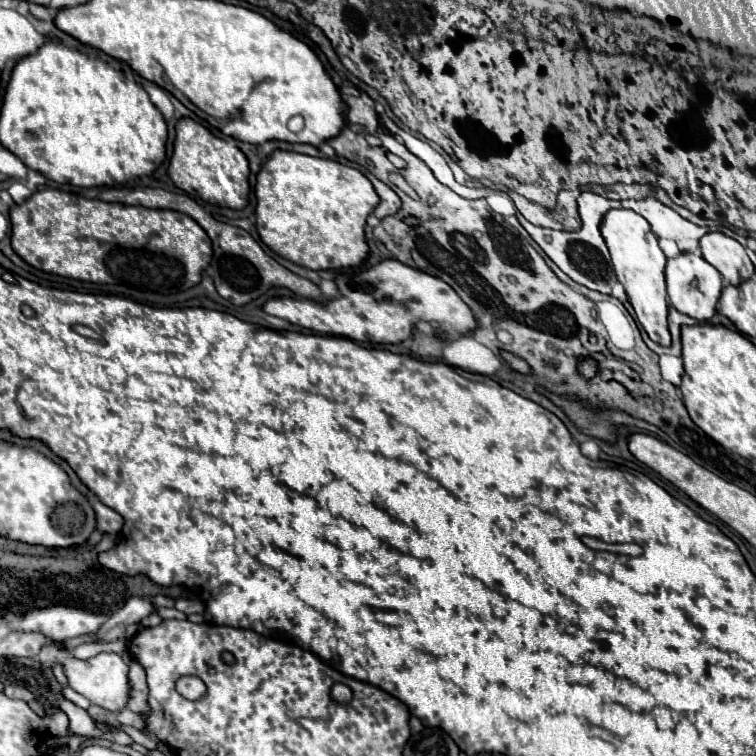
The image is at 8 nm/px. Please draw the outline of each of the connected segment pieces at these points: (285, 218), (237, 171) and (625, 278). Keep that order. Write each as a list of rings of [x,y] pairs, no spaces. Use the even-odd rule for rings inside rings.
[[[274,150],[256,176],[254,194],[256,230],[278,256],[312,270],[358,266],[368,256],[364,226],[380,198],[360,170],[328,158]]]
[[[192,118],[178,120],[174,152],[168,164],[168,176],[180,190],[210,204],[240,210],[248,202],[248,174],[248,160],[234,144],[216,138],[208,128],[204,128]]]
[[[612,208],[604,214],[600,222],[600,232],[610,250],[610,258],[612,258],[618,282],[624,286],[628,294],[628,302],[632,304],[640,324],[644,326],[644,330],[654,342],[662,346],[670,346],[670,332],[666,322],[666,316],[668,316],[666,280],[664,280],[666,256],[660,250],[656,234],[652,232],[650,224],[634,210]]]

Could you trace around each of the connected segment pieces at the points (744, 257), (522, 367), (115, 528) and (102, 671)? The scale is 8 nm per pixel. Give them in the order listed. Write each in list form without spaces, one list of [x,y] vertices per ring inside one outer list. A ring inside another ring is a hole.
[[[708,232],[700,238],[702,256],[710,262],[726,282],[738,286],[754,276],[754,264],[750,262],[746,248],[724,232]]]
[[[502,352],[502,358],[514,368],[514,370],[518,370],[518,372],[522,372],[522,374],[528,374],[530,372],[530,368],[528,368],[528,364],[524,362],[524,360],[520,360],[520,358],[516,358],[516,356],[512,356],[510,352]]]
[[[94,502],[94,510],[96,510],[96,520],[98,520],[98,530],[104,532],[104,534],[118,534],[122,530],[122,524],[124,524],[124,518],[108,508],[106,504],[102,502]]]
[[[44,646],[44,650],[40,650],[38,660],[42,662],[42,666],[52,666],[54,662],[64,664],[64,672],[68,678],[68,684],[72,690],[76,690],[78,694],[82,694],[84,698],[88,698],[92,704],[98,704],[104,710],[110,712],[118,712],[124,710],[128,704],[128,694],[130,694],[130,678],[128,678],[128,664],[122,660],[120,654],[98,654],[90,660],[76,660],[68,650],[64,648],[56,648],[56,646]]]

